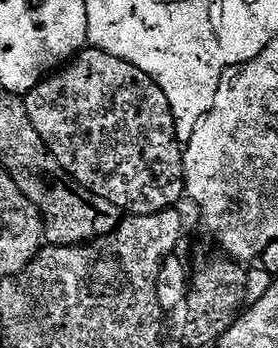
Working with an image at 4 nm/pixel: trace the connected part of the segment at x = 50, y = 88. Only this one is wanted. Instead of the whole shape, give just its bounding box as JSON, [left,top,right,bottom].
[24,47,186,217]

